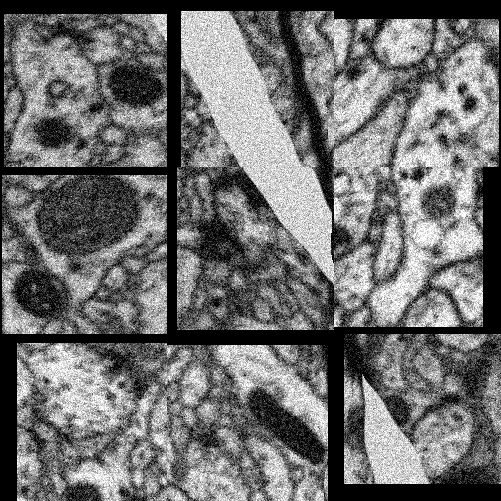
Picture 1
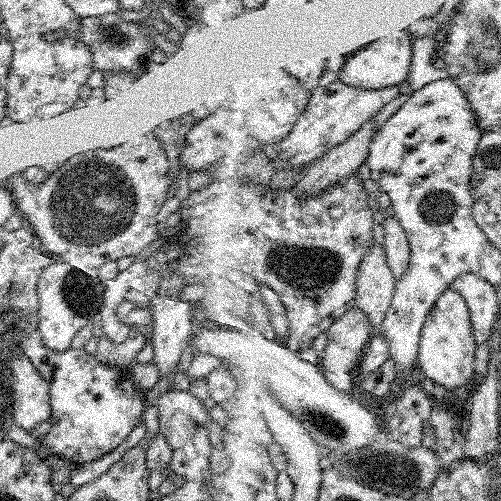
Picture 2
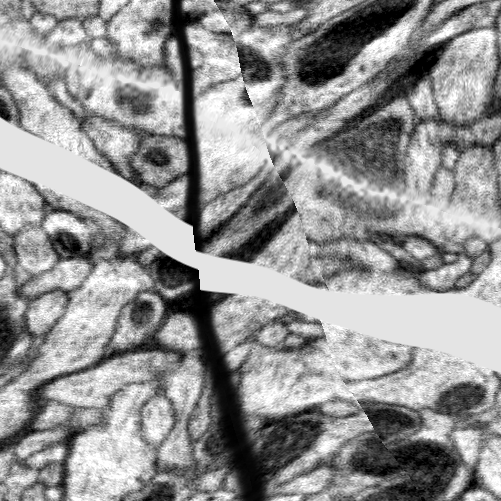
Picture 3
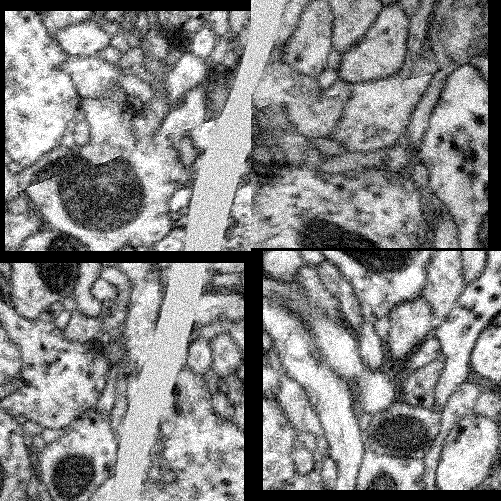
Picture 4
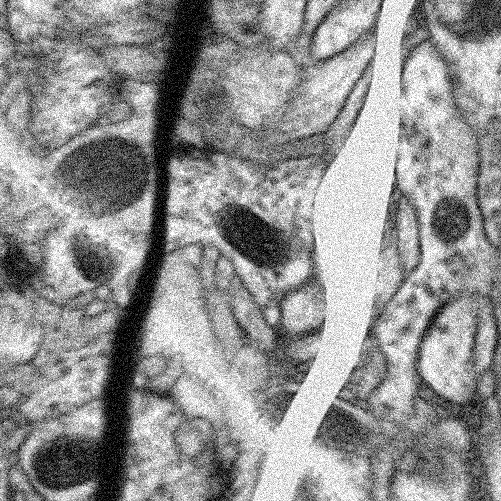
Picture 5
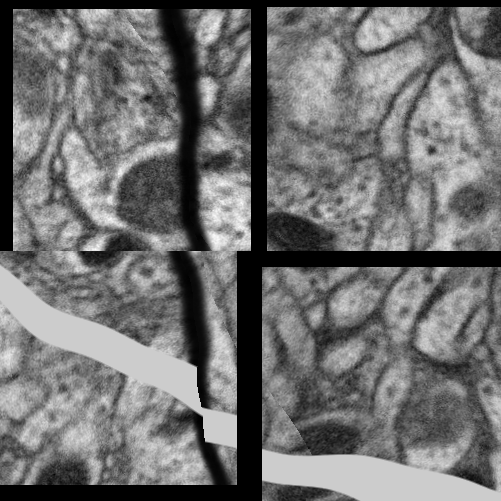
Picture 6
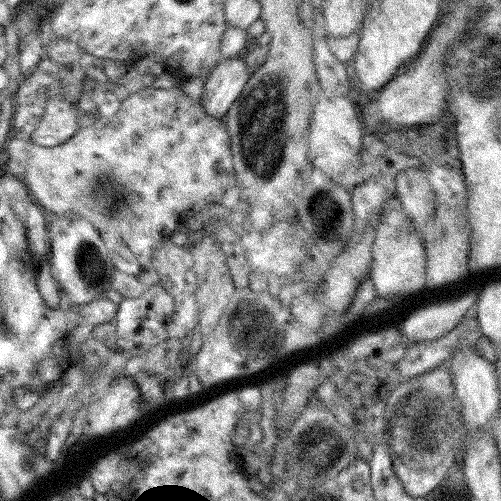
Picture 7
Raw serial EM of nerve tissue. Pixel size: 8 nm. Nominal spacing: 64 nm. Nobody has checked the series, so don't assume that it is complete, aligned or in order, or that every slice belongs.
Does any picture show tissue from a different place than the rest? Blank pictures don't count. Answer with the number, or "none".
3

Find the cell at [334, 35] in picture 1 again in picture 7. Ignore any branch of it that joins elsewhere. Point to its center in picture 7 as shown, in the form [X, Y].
[347, 7]

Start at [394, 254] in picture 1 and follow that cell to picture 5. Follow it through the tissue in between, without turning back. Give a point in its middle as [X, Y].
[406, 228]

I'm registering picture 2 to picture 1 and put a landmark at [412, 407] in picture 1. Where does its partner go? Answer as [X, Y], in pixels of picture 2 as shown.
[428, 471]

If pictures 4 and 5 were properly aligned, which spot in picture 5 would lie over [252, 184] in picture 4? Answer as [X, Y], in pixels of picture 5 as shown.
[188, 166]

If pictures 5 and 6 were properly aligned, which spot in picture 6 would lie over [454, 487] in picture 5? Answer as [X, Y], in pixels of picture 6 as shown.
[458, 433]

